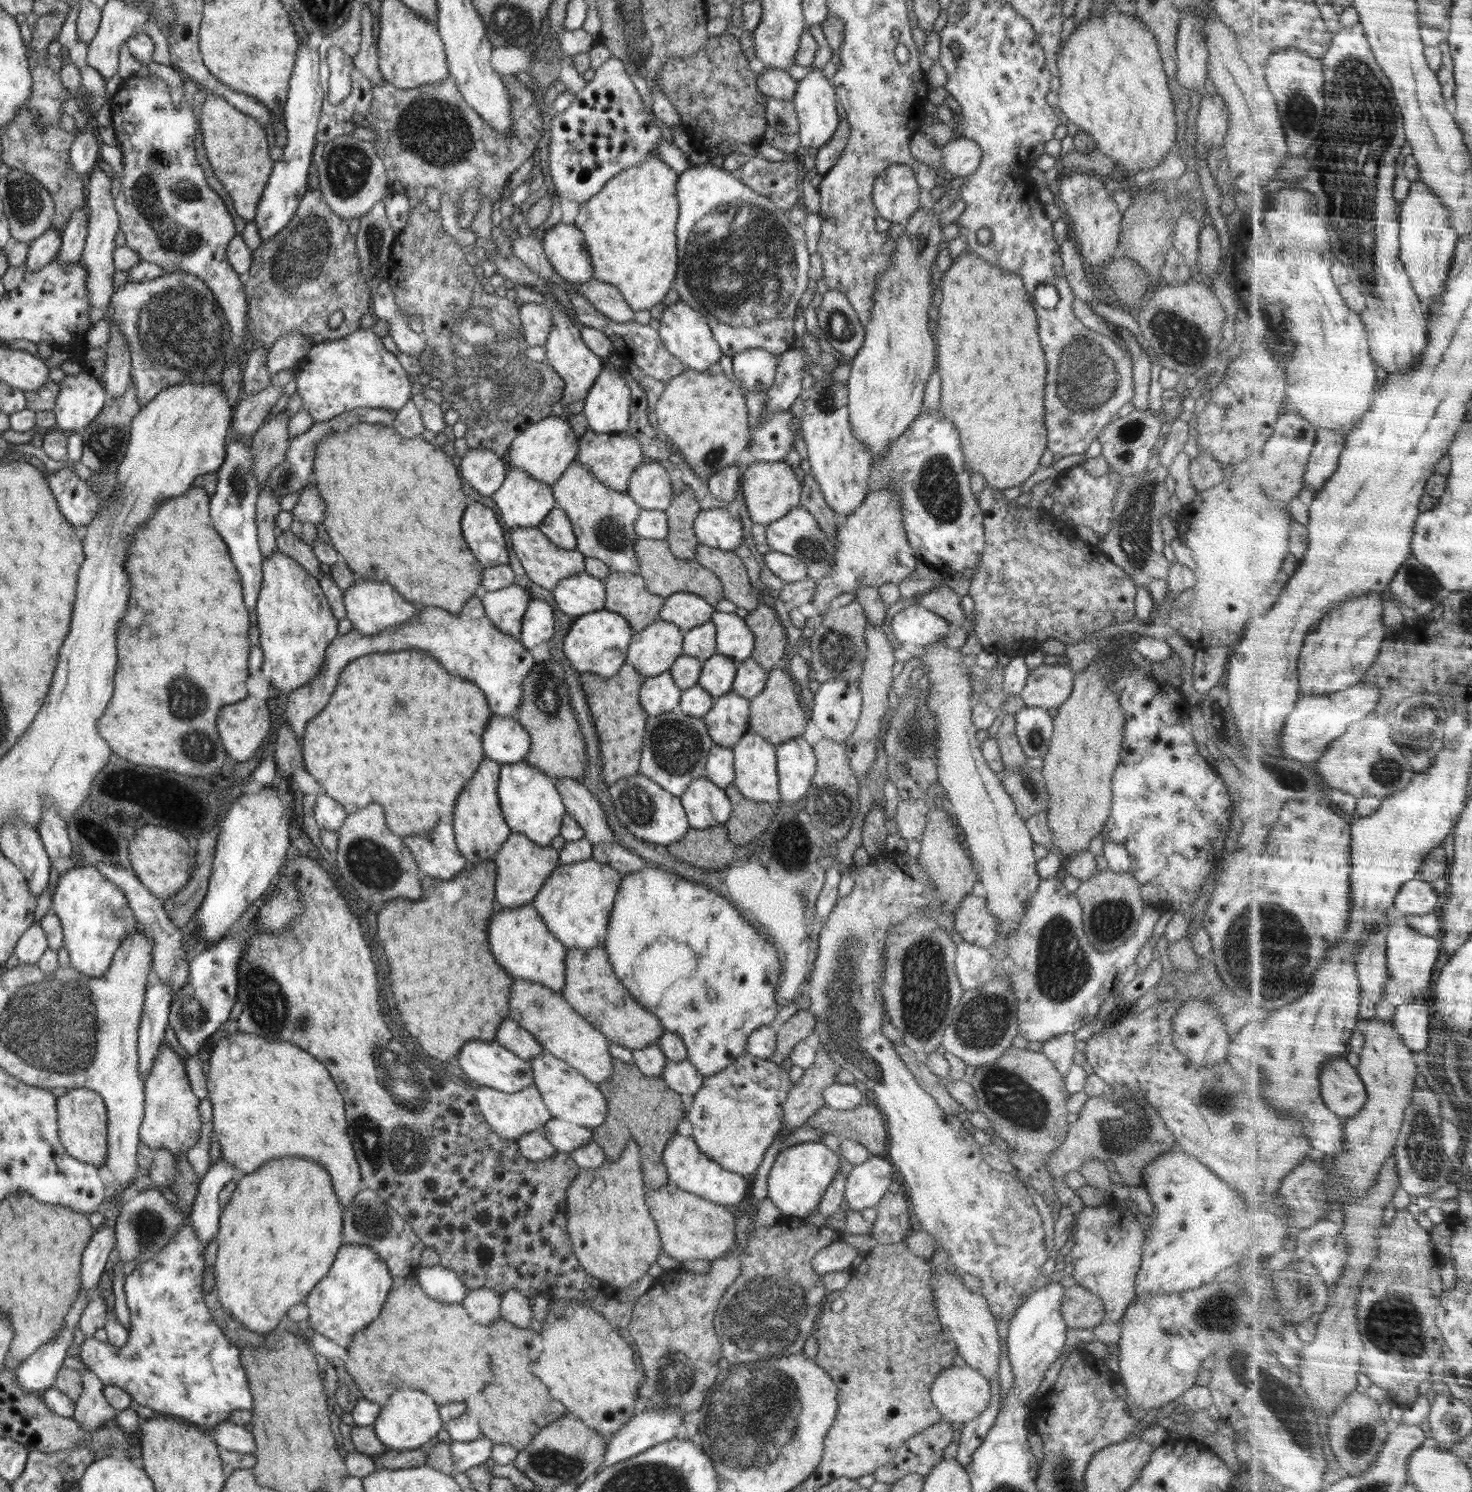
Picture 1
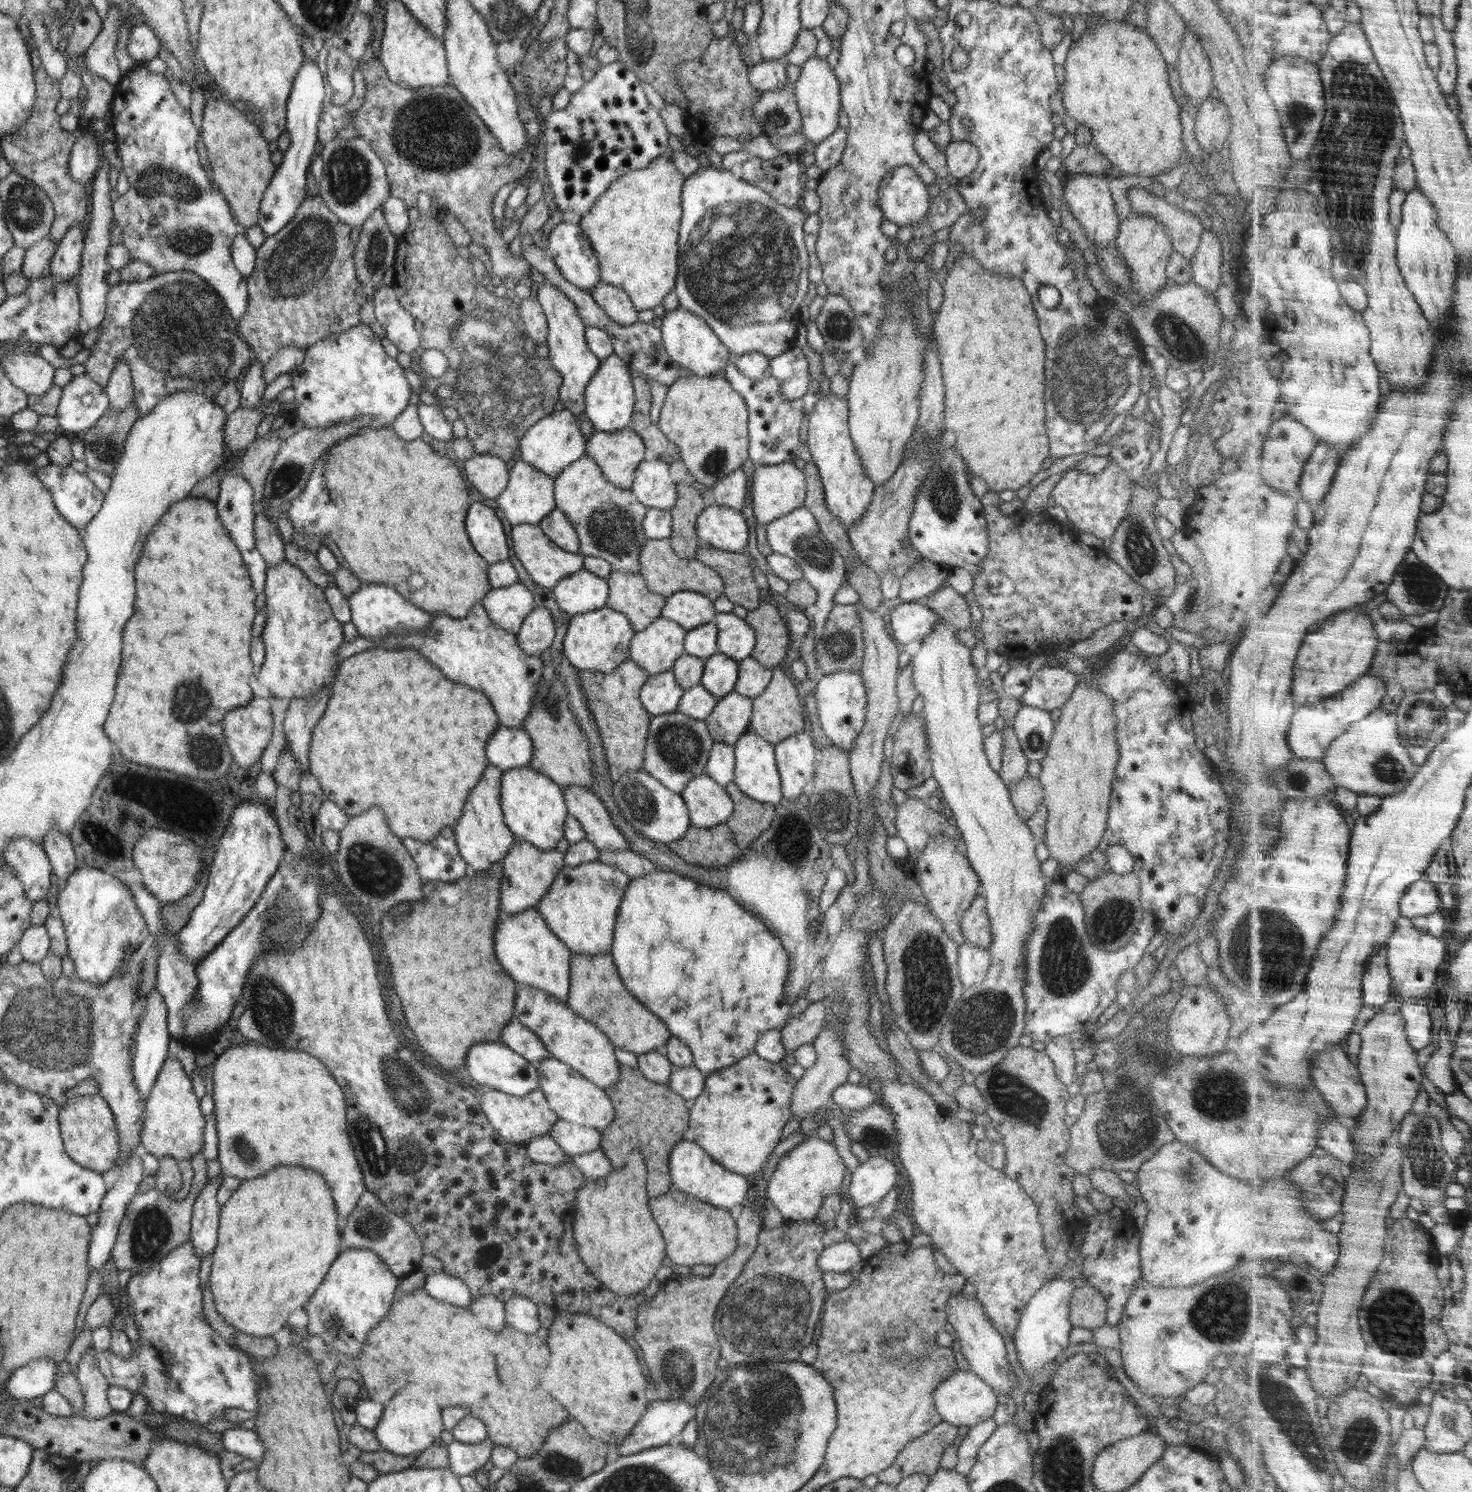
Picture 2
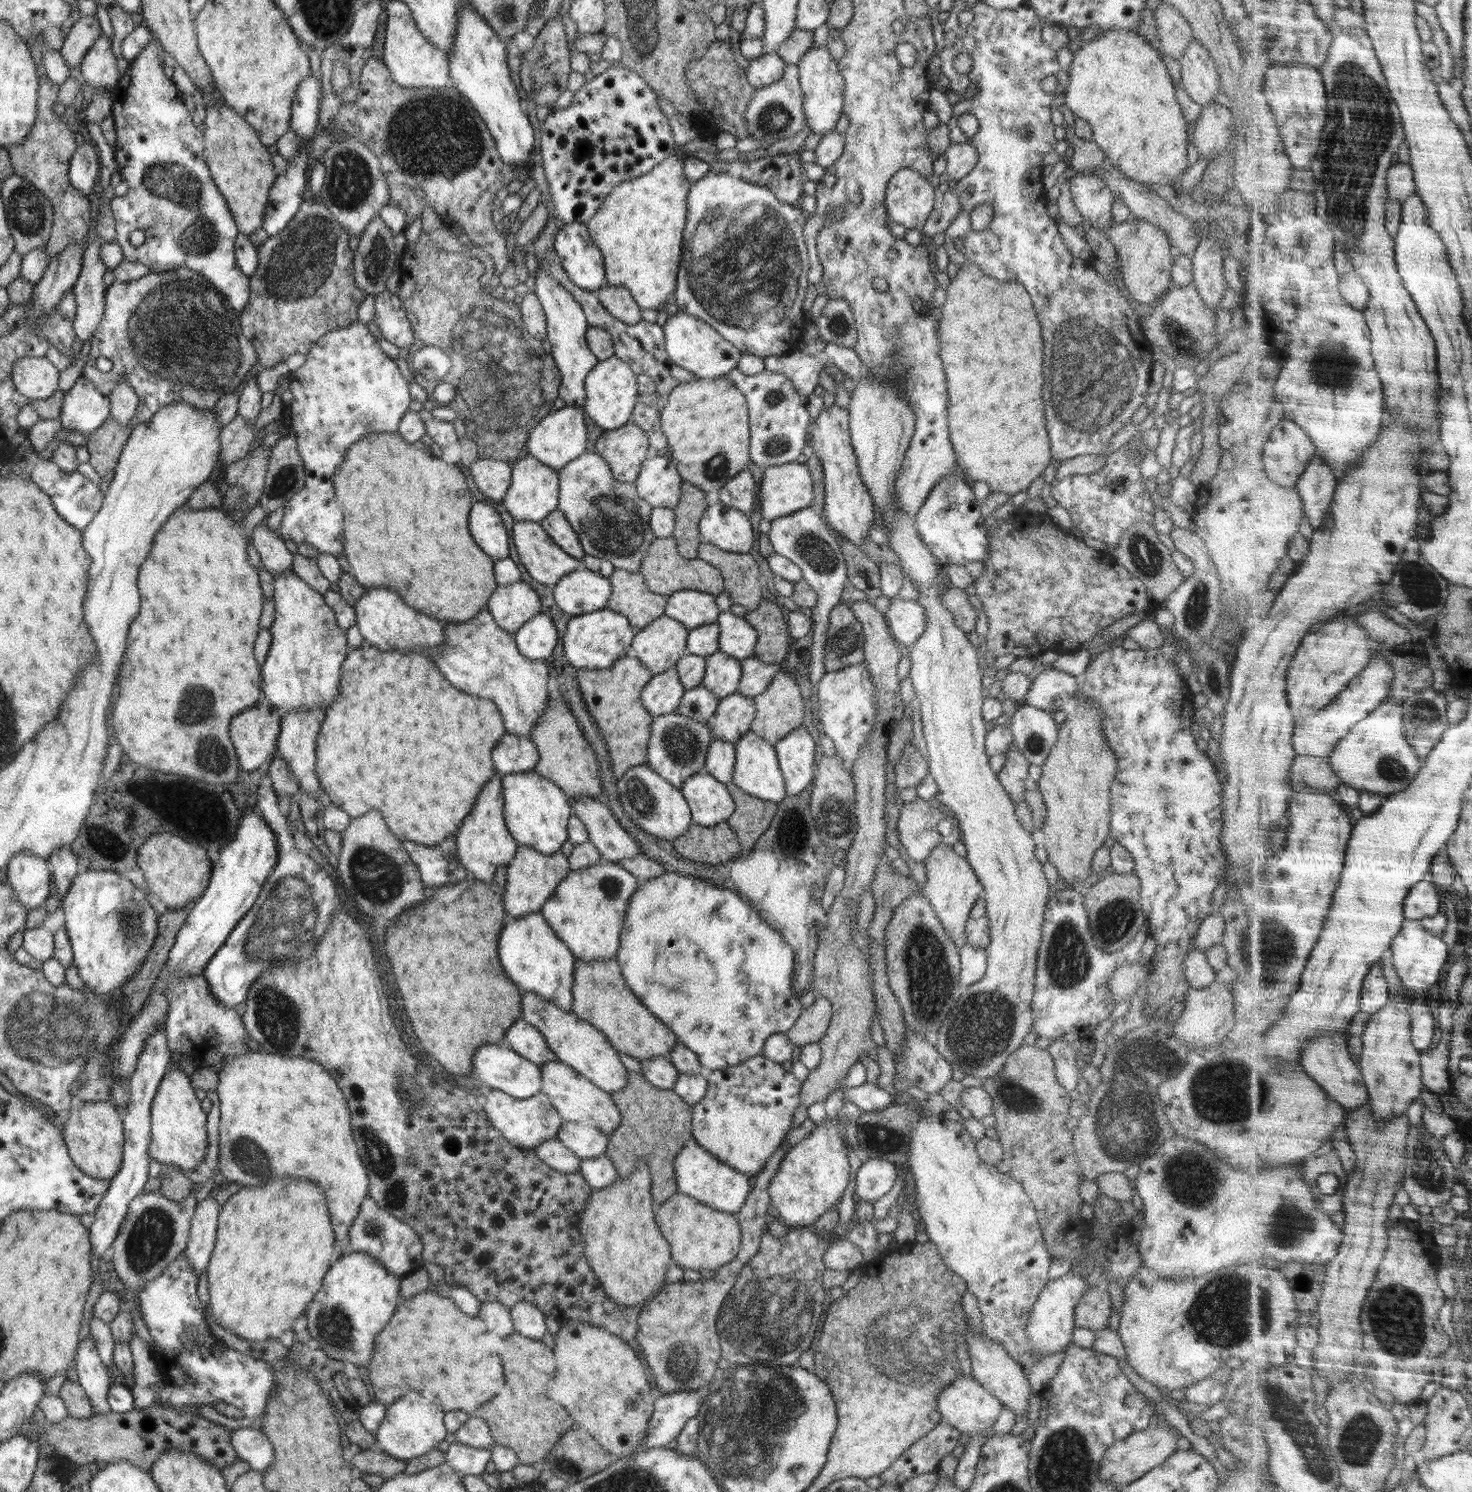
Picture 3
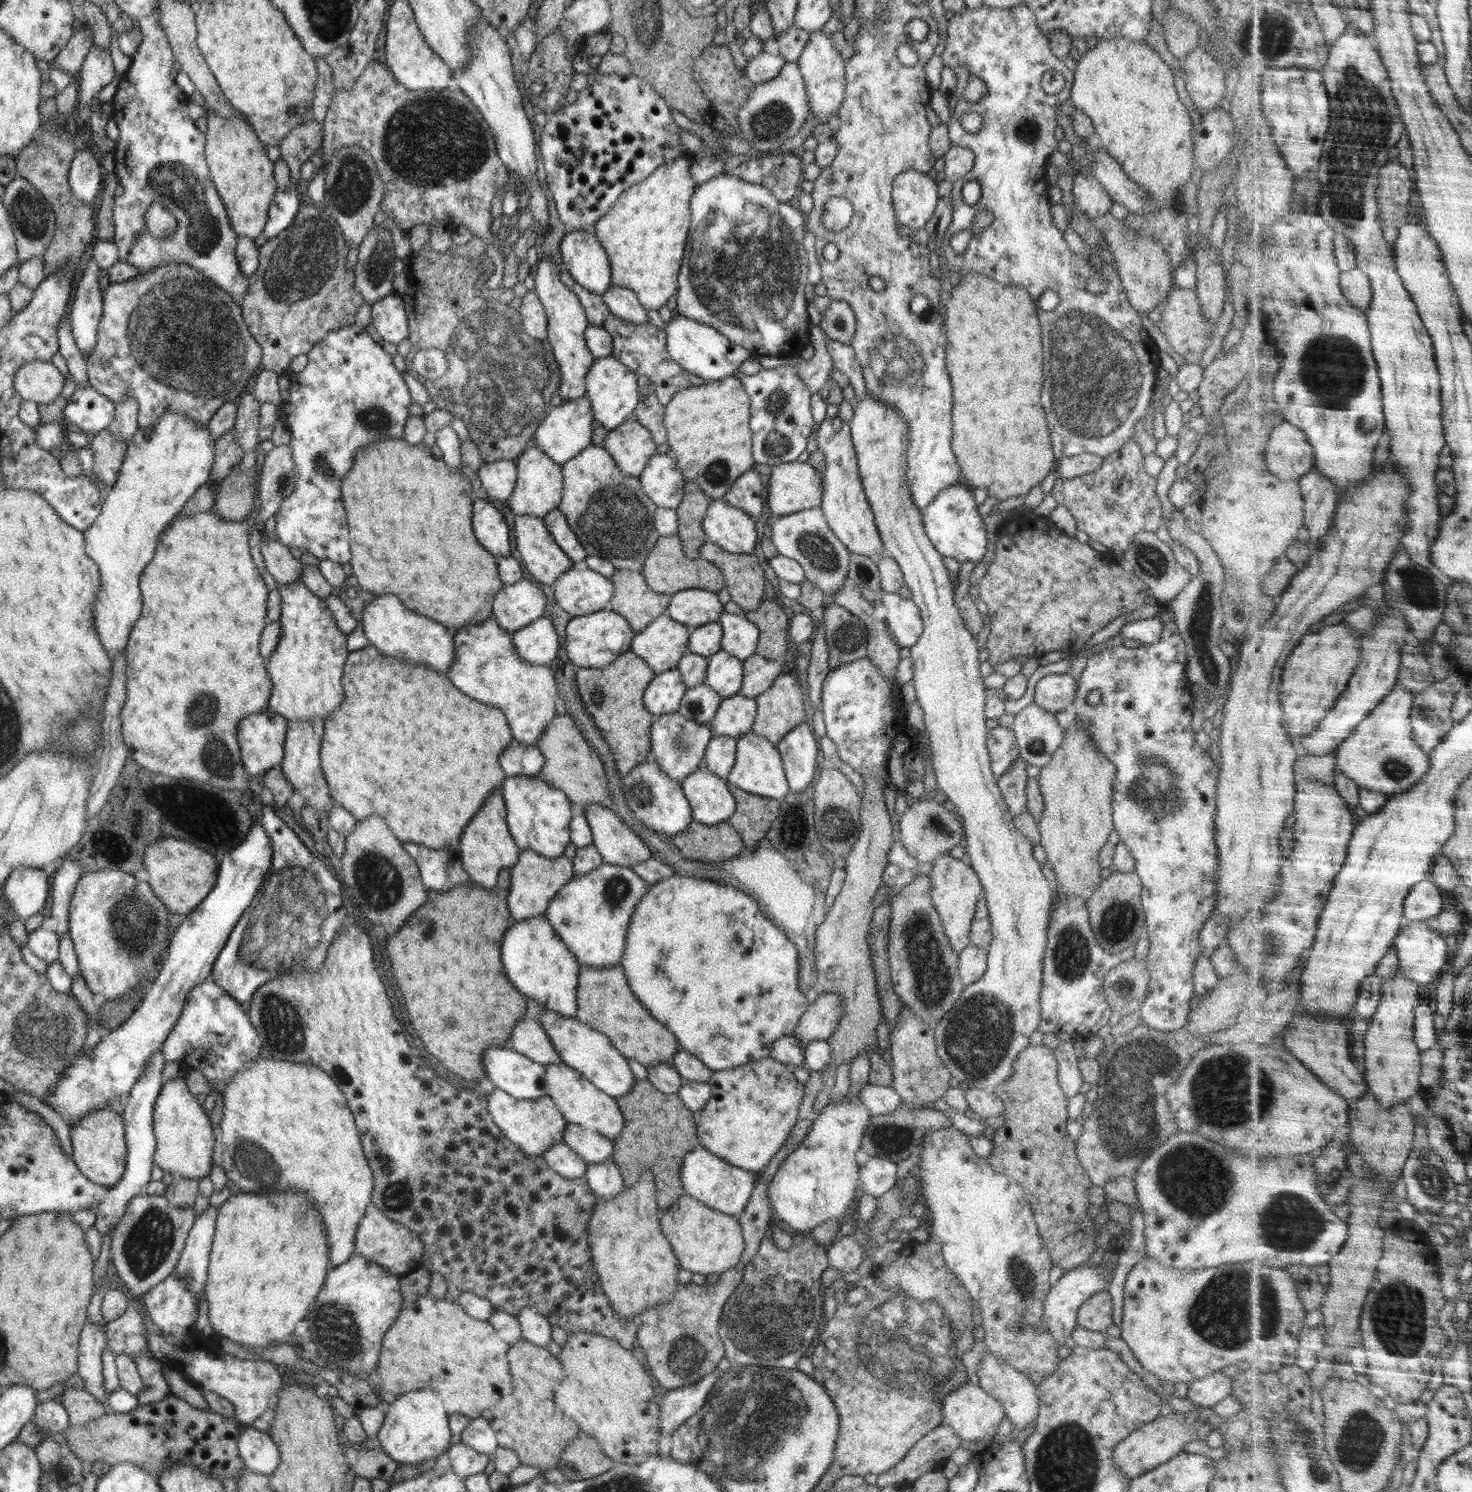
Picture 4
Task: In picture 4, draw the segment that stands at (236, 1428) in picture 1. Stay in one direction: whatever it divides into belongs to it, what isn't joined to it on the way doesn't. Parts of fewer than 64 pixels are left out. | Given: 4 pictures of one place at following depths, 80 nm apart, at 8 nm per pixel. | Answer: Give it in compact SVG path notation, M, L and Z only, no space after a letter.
M243 1426L237 1447L243 1463L252 1472L270 1476L279 1467L278 1447L267 1432Z

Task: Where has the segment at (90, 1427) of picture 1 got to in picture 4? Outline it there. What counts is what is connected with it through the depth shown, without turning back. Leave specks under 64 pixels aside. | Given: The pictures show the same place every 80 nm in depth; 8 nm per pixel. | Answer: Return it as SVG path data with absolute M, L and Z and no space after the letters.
M85 1321L78 1347L78 1375L84 1380L84 1388L98 1403L104 1404L104 1378L102 1351L107 1345L106 1322Z

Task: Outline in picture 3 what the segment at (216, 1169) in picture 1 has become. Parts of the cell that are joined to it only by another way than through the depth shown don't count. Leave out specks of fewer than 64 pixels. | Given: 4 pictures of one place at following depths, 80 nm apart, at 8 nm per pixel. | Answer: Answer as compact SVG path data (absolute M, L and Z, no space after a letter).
M208 1196L195 1206L187 1247L184 1252L196 1278L207 1270L215 1247L217 1224L221 1206Z

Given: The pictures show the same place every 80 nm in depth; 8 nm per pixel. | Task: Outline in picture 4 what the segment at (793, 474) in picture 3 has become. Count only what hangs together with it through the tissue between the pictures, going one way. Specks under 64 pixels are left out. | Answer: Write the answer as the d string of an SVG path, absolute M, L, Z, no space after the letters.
M808 462L783 463L772 468L767 506L772 520L792 512L820 507L823 477Z

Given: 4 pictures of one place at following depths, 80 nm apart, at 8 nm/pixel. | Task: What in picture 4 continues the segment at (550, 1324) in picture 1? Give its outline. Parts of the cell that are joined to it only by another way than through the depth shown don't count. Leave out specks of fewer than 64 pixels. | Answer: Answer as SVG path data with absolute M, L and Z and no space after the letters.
M574 1331L568 1334L557 1360L562 1364L566 1376L556 1388L556 1404L565 1416L578 1424L582 1432L596 1439L604 1454L615 1463L642 1464L648 1455L660 1455L660 1448L671 1447L671 1437L660 1433L659 1405L656 1403L652 1378L631 1349L621 1347L616 1341L602 1335Z

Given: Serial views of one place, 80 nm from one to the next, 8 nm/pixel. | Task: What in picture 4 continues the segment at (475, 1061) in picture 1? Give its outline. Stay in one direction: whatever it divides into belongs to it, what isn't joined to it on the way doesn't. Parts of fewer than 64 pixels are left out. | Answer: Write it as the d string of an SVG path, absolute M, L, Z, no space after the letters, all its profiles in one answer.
M488 1048L483 1054L483 1065L487 1077L496 1086L518 1099L534 1100L547 1094L545 1065L530 1060L527 1056L508 1048Z

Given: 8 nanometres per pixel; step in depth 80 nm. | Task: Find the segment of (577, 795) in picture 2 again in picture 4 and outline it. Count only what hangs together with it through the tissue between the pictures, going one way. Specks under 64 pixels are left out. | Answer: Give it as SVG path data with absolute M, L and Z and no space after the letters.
M591 804L583 814L604 863L630 867L652 857L648 845L610 808Z

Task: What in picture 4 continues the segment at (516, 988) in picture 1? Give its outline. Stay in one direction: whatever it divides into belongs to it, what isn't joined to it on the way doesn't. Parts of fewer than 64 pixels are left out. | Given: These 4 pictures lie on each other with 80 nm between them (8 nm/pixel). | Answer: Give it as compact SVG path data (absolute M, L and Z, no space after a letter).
M540 1006L536 1008L538 1009L536 1016L542 1028L548 1033L553 1047L566 1066L577 1070L608 1096L618 1098L627 1095L632 1090L636 1078L628 1066L628 1059L614 1048L605 1034L589 1027L577 1018L566 1018L556 1012L548 1012Z

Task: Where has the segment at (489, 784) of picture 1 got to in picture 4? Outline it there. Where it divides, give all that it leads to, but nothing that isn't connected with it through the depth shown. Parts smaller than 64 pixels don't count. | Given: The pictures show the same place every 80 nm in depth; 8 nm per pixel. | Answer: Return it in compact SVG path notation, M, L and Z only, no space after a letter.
M501 792L488 796L480 812L470 820L462 831L459 840L459 860L471 880L482 888L492 890L498 884L500 869L511 868L518 860L520 849L510 834L506 820L506 805Z

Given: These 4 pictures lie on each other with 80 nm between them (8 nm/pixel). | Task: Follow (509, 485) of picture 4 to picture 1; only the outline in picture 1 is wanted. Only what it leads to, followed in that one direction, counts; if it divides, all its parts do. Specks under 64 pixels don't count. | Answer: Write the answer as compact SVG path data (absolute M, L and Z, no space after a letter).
M468 449L459 463L459 475L475 492L492 496L504 482L509 468L505 458L501 459L488 449Z

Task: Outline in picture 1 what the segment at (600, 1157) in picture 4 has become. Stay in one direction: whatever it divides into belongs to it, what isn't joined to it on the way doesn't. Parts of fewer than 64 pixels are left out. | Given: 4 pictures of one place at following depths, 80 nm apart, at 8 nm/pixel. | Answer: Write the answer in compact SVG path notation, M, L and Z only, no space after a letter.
M554 1117L548 1120L538 1131L549 1140L550 1144L553 1144L558 1153L570 1154L577 1148L593 1141L590 1128L584 1128L578 1124L572 1124Z

